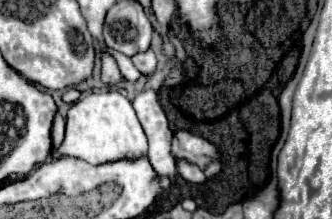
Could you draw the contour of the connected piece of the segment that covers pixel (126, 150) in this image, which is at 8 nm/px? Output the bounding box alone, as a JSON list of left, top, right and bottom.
[52,91,148,165]

